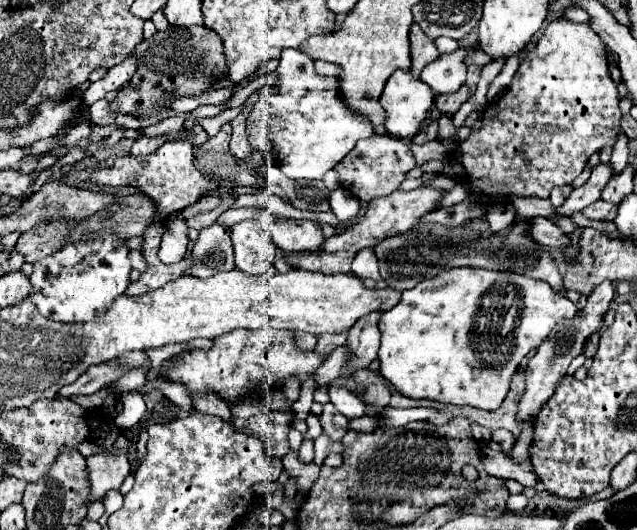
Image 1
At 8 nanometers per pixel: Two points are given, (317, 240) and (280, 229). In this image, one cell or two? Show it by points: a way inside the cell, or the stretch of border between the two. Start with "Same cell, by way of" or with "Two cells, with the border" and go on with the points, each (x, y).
Same cell, by way of (298, 236)

